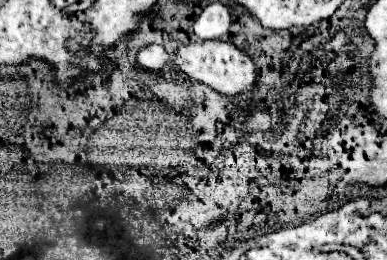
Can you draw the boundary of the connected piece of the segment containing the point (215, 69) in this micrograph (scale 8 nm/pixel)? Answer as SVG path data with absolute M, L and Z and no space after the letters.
M202 41L180 45L176 53L172 53L172 63L190 79L208 85L212 91L224 97L238 97L242 93L256 91L256 65L252 57L246 51L238 49L232 41Z

